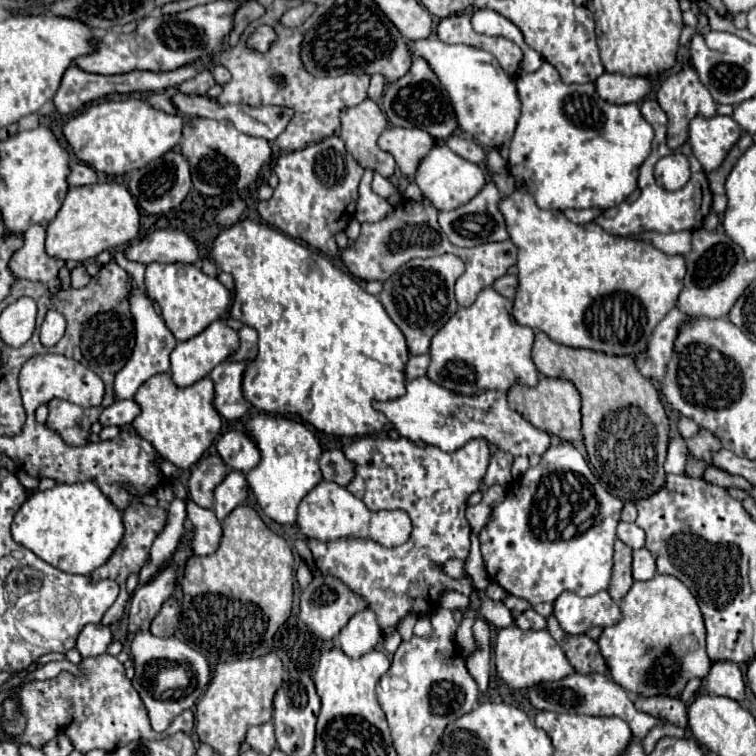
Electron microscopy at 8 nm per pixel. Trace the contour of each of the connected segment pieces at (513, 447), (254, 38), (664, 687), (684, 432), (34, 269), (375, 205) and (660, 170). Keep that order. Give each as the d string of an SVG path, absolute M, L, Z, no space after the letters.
M418 377L406 383L406 393L398 399L376 403L374 409L384 413L392 427L412 441L424 441L426 445L436 445L442 451L456 451L466 445L470 439L484 437L490 445L496 445L502 451L516 455L542 455L550 447L550 435L542 429L536 429L528 423L520 413L510 411L506 393L502 391L486 391L482 395L458 395L430 383L426 377Z
M258 27L252 35L250 35L250 47L254 47L256 51L268 51L270 43L274 41L274 31L270 31L270 27Z
M654 575L648 581L634 581L620 601L620 623L606 627L598 637L600 653L610 677L632 695L680 697L686 683L694 677L706 677L710 659L706 659L706 629L700 607L688 587L672 575Z
M682 419L682 423L678 423L678 433L684 439L692 439L694 435L698 435L698 431L700 431L700 427L692 419Z
M30 227L24 235L24 245L12 255L8 269L28 281L46 283L52 291L58 291L58 269L64 265L62 261L46 255L44 251L44 239L46 239L46 227Z
M364 171L362 181L360 181L360 199L356 205L356 221L364 223L364 221L378 221L384 219L390 213L390 205L386 199L382 199L380 195L376 195L370 189L370 181L372 181L372 171Z
M674 153L672 157L662 157L656 163L656 177L658 177L658 185L670 191L684 187L690 177L688 159L682 153Z

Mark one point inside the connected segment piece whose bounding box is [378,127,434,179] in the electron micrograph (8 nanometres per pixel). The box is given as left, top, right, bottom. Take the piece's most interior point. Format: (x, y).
(407, 146)

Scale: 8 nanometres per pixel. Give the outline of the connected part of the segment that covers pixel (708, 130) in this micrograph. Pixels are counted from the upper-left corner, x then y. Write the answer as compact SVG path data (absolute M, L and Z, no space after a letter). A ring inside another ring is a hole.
M696 115L690 121L688 143L696 159L702 163L704 171L710 173L722 165L728 151L740 139L740 133L742 129L732 117L714 115L706 119L702 115Z

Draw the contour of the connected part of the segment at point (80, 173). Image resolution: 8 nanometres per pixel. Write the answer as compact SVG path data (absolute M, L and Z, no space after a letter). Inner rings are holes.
M72 159L70 161L70 173L68 173L68 185L72 187L78 187L78 185L92 185L98 181L98 175L96 171L86 165L86 163L78 163L78 159Z

